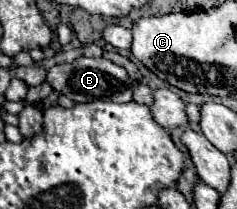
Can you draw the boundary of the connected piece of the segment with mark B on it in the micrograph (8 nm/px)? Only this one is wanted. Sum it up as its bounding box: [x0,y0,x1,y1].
[46,57,138,103]

